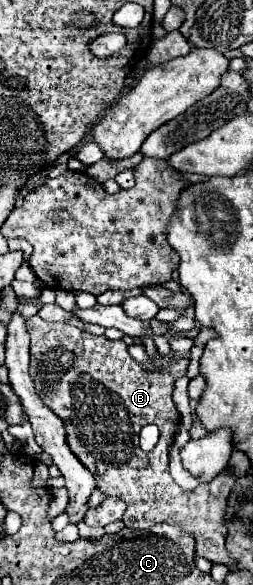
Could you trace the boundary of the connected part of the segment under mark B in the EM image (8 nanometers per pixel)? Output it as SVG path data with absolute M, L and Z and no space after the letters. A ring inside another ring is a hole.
M32 315L26 321L26 325L30 333L30 355L32 355L30 377L36 385L36 391L40 393L42 401L64 421L68 447L82 461L82 465L86 465L94 473L96 487L104 495L116 495L126 501L128 507L122 517L124 525L130 529L148 529L162 521L182 523L196 539L196 555L232 569L236 561L224 547L226 497L236 481L232 467L220 471L212 481L200 483L194 491L184 491L182 487L178 487L168 469L168 449L174 441L174 435L178 433L180 423L178 421L180 415L172 401L172 391L174 381L186 373L188 359L174 355L164 357L164 365L158 365L164 367L164 373L148 373L130 357L128 345L124 341L110 341L104 335L96 337L70 323L52 323L40 319L38 315ZM148 423L156 423L160 427L160 441L152 451L146 453L140 449L140 443L136 445L136 439L140 435L140 429Z

